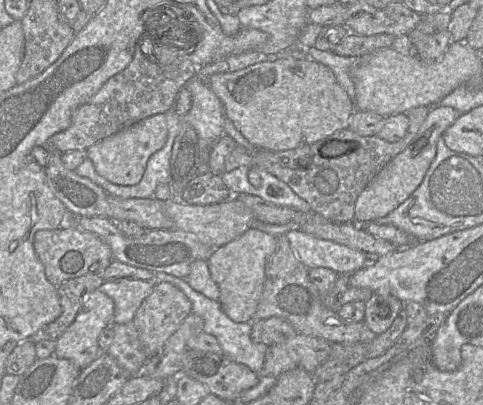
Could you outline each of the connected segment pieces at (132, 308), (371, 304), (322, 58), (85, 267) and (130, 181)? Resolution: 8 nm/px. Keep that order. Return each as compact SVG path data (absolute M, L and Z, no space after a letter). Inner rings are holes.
M123 278L104 280L99 289L115 303L113 323L131 322L141 303L152 293L153 281Z
M373 294L365 302L364 322L372 332L379 335L391 326L404 305L404 302L392 295Z
M313 46L308 49L307 57L329 67L333 71L339 84L354 102L355 88L352 80L353 68L359 64L362 57L339 56L330 51L318 50Z
M70 222L56 229L38 230L33 244L38 258L44 265L47 279L56 286L88 273L101 274L114 259L111 248L104 239Z
M159 113L125 127L86 149L96 172L118 185L136 185L143 177L149 158L166 143L168 128L165 113Z

